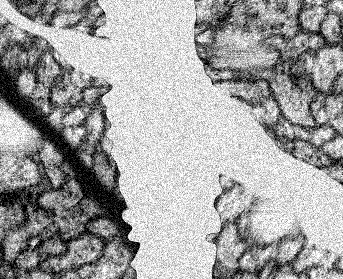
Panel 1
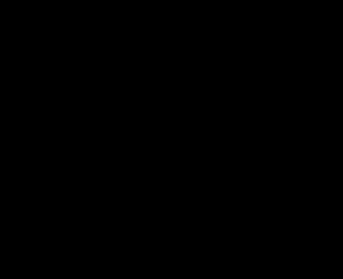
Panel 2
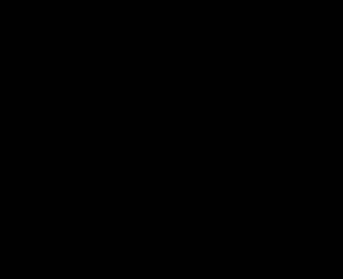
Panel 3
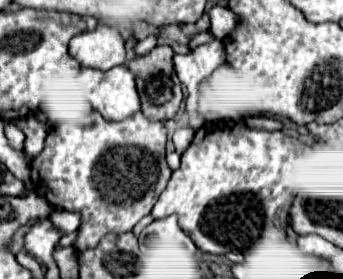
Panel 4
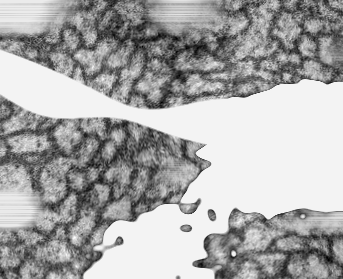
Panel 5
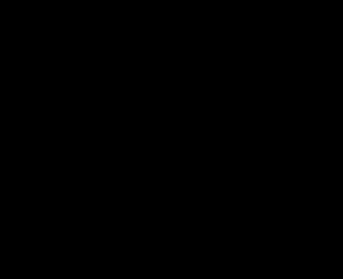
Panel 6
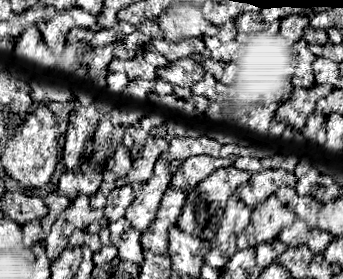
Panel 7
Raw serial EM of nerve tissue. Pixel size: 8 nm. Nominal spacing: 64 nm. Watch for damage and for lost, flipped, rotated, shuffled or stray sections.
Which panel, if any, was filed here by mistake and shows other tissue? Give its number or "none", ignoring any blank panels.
4

